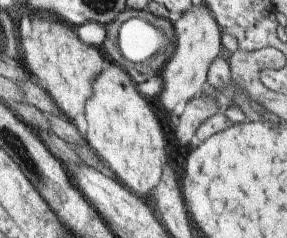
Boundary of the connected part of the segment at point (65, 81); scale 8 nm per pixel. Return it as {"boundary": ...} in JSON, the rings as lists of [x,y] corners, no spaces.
{"boundary":[[[37,16],[31,22],[33,26],[31,36],[20,38],[26,70],[48,93],[62,116],[73,123],[77,116],[85,113],[86,103],[93,95],[93,82],[104,70],[103,56],[97,47],[81,42],[74,28],[61,20]]]}

